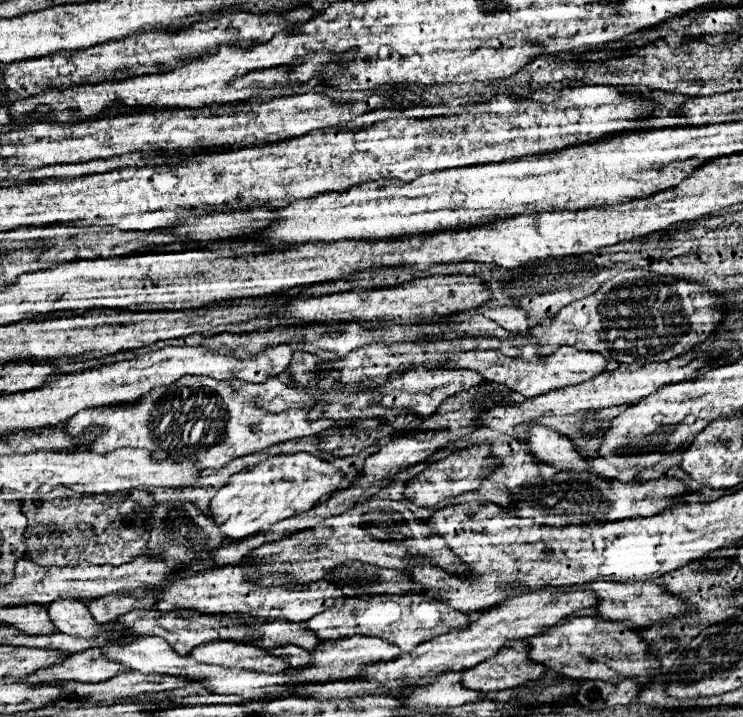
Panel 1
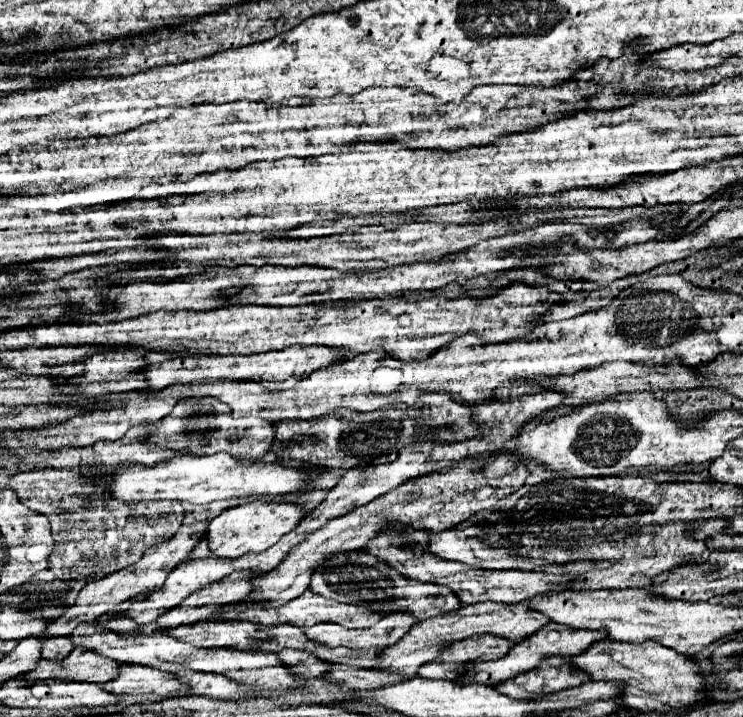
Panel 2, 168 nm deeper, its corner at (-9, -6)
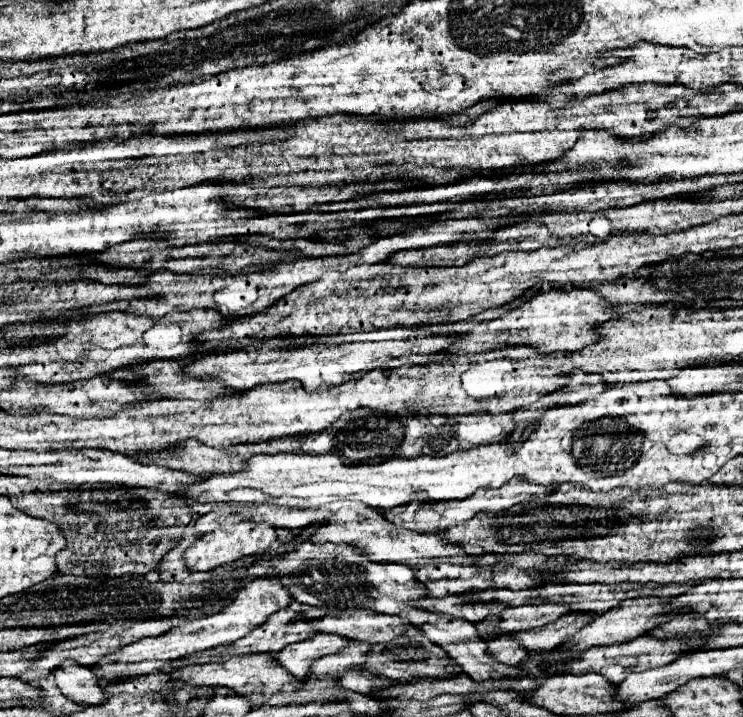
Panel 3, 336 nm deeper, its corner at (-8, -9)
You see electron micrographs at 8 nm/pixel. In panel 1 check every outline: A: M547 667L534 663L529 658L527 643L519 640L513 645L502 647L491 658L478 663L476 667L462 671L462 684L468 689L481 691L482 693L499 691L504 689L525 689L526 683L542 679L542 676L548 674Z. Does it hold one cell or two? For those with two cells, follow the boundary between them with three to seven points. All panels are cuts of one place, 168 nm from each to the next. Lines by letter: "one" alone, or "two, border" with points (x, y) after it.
A: one

